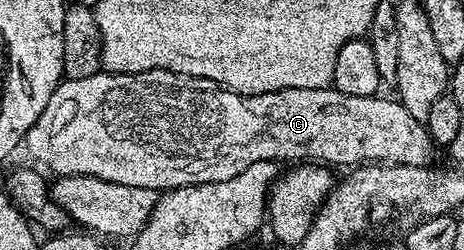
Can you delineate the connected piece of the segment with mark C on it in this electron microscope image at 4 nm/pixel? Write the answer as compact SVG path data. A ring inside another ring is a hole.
M154 67L143 71L142 73L106 73L104 71L95 75L87 75L87 79L65 79L58 85L57 89L51 95L51 99L47 103L47 107L43 107L43 115L39 115L39 119L35 119L35 123L27 131L23 142L24 148L29 148L29 153L38 161L38 166L46 165L57 177L94 177L95 179L107 179L111 183L123 183L123 187L147 187L154 191L168 191L170 189L182 189L188 185L202 185L203 183L219 183L223 179L231 179L235 175L239 175L243 171L247 171L247 167L251 167L251 163L263 163L264 161L276 161L284 163L284 161L293 161L291 163L320 163L322 166L336 167L335 165L345 165L344 167L360 167L363 165L372 165L374 163L388 163L390 165L429 165L432 162L435 144L429 137L429 132L425 130L425 123L419 119L415 119L408 111L407 107L401 105L400 100L392 99L388 101L385 95L376 97L364 97L363 95L343 95L338 89L326 87L324 89L304 89L303 87L295 87L294 89L284 89L278 93L264 93L263 95L251 95L250 97L240 97L235 91L224 89L219 83L215 83L211 79L203 79L202 77L192 77L191 75L183 75L182 73L172 73L170 69Z

